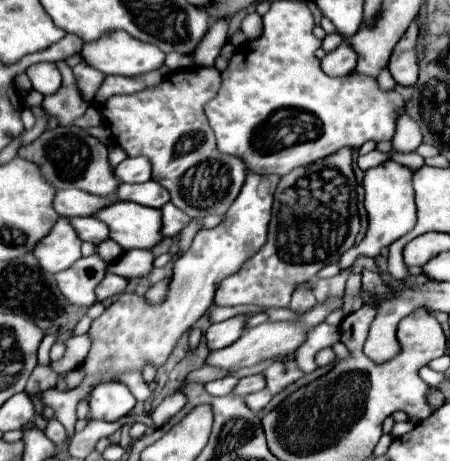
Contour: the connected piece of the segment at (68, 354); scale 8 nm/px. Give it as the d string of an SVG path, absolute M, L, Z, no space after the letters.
M87 334L69 336L67 340L63 340L63 344L65 344L65 356L59 362L51 362L51 366L57 374L67 372L67 370L75 368L79 362L83 362L83 358L89 352L89 336Z

